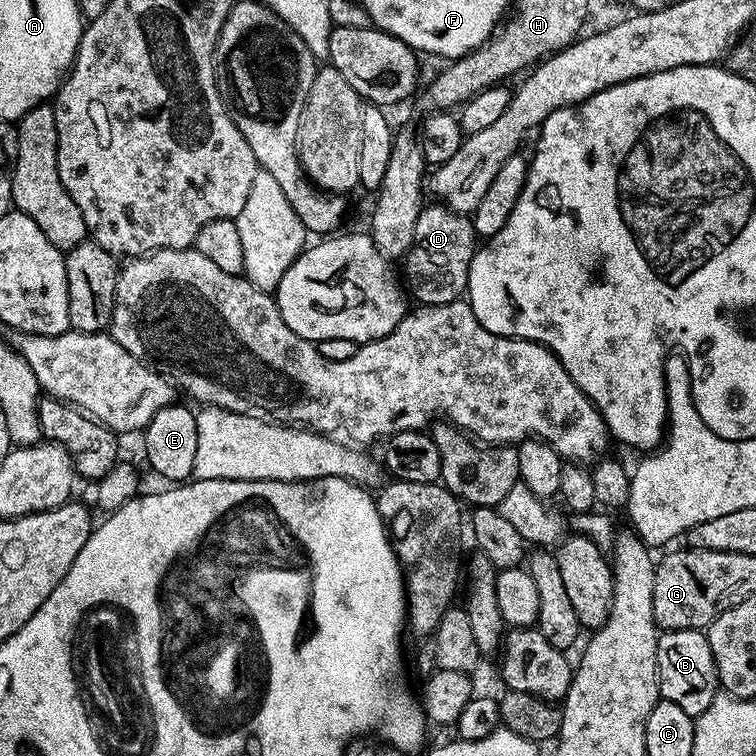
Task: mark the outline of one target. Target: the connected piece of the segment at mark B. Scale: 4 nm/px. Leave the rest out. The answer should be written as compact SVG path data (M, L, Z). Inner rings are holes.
M699 628L660 632L658 674L661 697L674 702L674 706L686 710L686 714L694 718L701 716L706 706L710 706L710 702L714 702L714 698L718 695L714 654L710 654L708 637Z

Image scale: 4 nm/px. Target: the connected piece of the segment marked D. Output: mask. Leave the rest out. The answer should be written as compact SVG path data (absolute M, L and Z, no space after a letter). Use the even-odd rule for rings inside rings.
M440 202L430 204L421 207L418 222L414 222L414 242L407 256L403 257L402 276L413 301L445 304L465 295L470 262L478 247L478 237L467 215L457 214Z

